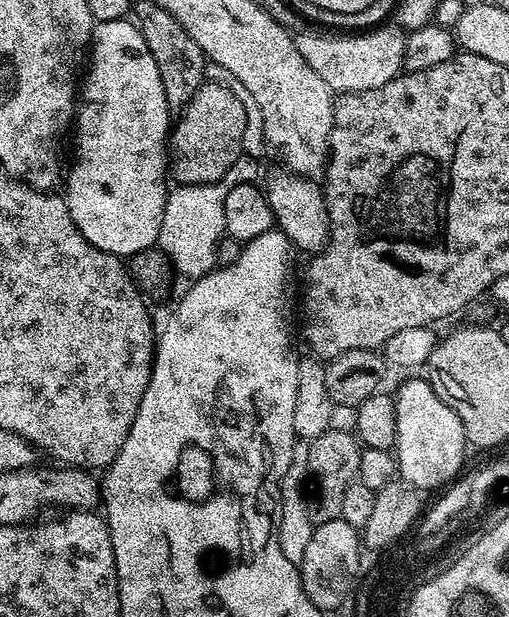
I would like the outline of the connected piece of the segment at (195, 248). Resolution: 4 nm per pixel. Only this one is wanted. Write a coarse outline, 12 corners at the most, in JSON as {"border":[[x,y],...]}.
{"border":[[242,153],[224,181],[166,194],[157,247],[189,281],[213,272],[230,187],[259,181]]}

